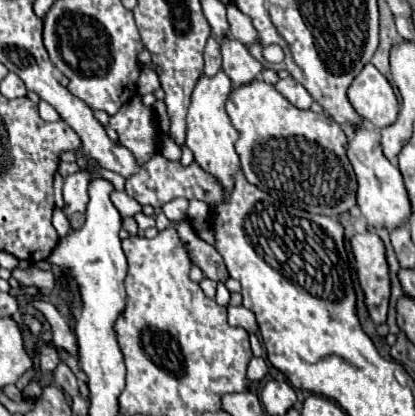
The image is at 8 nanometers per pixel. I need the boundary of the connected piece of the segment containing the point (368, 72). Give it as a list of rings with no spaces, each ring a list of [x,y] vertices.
[[[367,64],[351,82],[347,92],[353,108],[375,128],[391,126],[399,114],[397,96],[387,78],[373,66]]]

